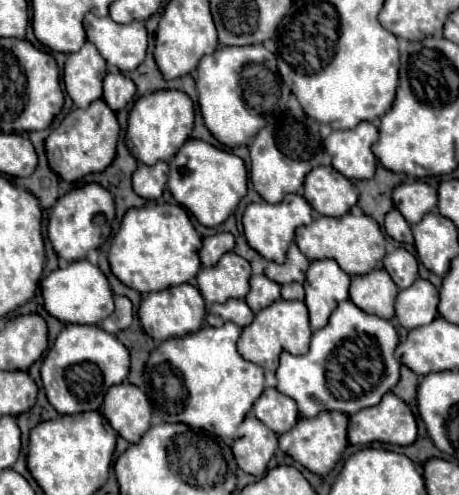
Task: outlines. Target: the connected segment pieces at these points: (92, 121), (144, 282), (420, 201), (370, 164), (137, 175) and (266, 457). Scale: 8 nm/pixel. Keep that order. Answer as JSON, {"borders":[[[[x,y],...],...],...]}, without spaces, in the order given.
{"borders":[[[[104,100],[92,102],[88,108],[76,108],[60,122],[58,128],[46,138],[46,154],[50,168],[68,182],[76,182],[78,178],[90,172],[102,172],[116,154],[120,126],[116,114],[108,108]]],[[[150,204],[144,208],[130,208],[124,214],[120,230],[112,238],[108,260],[122,284],[148,294],[190,282],[202,268],[198,256],[200,246],[202,240],[182,206]]],[[[406,182],[394,188],[392,194],[394,206],[400,214],[410,222],[416,224],[424,214],[436,208],[436,188],[426,182]]],[[[360,122],[352,130],[334,130],[324,148],[332,156],[332,166],[346,178],[372,178],[376,170],[376,156],[372,144],[378,140],[378,128],[372,122]]],[[[140,164],[136,168],[136,172],[132,174],[132,186],[134,186],[134,192],[146,200],[154,200],[158,196],[162,196],[164,192],[164,186],[166,186],[166,174],[160,174],[160,180],[154,172],[152,166],[144,166]]],[[[248,414],[240,424],[242,436],[234,440],[232,452],[238,466],[254,476],[262,476],[274,452],[278,450],[278,434],[268,430],[254,414]]]]}

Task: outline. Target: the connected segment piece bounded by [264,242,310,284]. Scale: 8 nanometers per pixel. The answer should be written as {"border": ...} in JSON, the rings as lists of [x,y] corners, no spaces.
{"border":[[[292,242],[292,246],[288,248],[286,254],[286,262],[276,264],[276,262],[268,262],[264,274],[278,282],[278,284],[288,284],[288,282],[304,282],[306,278],[306,268],[308,268],[310,260],[300,252],[300,248]]]}

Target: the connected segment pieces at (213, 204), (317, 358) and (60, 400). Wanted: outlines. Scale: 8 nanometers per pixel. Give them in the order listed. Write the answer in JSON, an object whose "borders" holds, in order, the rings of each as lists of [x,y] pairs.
{"borders":[[[[190,138],[170,160],[168,188],[178,204],[188,208],[204,226],[222,224],[246,196],[248,170],[240,156],[220,150],[204,140]]],[[[344,300],[332,312],[328,324],[312,334],[308,354],[292,356],[284,352],[280,356],[276,388],[294,398],[306,418],[314,418],[322,410],[356,414],[362,408],[376,406],[398,384],[400,362],[394,356],[398,344],[400,336],[390,320],[368,314],[352,300]]],[[[66,324],[46,354],[40,372],[48,402],[60,414],[78,414],[84,410],[100,410],[104,394],[128,376],[128,368],[128,348],[114,334],[108,334],[100,326]]]]}

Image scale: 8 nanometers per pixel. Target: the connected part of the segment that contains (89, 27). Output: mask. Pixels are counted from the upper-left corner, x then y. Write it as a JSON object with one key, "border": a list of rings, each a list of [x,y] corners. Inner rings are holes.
{"border":[[[86,14],[84,28],[88,40],[98,48],[104,60],[118,70],[134,70],[146,56],[148,32],[144,22],[116,24],[112,18]]]}

